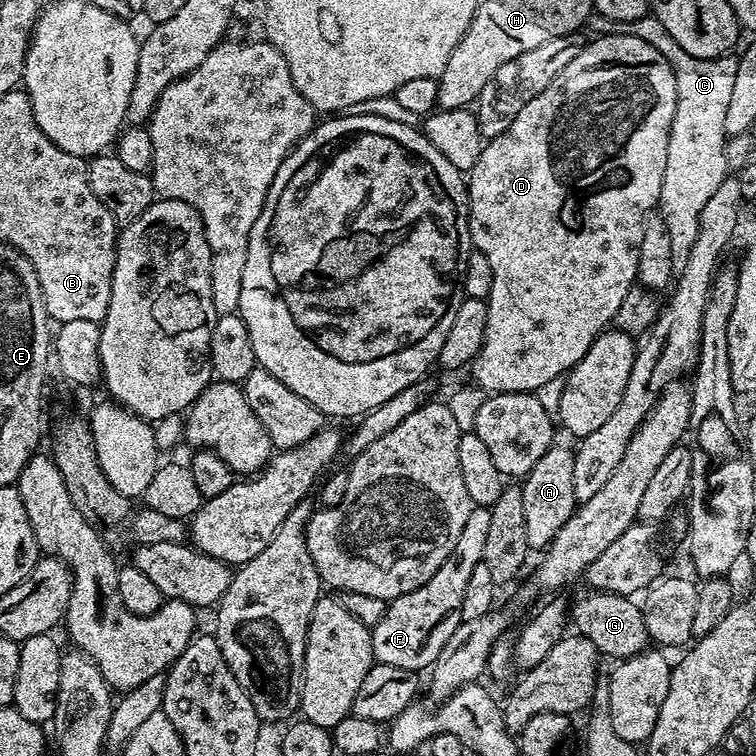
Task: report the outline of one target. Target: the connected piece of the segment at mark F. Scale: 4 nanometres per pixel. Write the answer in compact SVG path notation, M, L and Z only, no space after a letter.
M473 507L470 518L466 518L466 526L462 526L462 535L450 550L450 558L438 566L434 578L418 590L410 590L410 594L402 594L394 598L385 607L382 618L372 629L372 658L377 664L398 666L402 670L419 673L420 668L431 669L442 654L446 642L458 630L462 623L460 607L462 606L462 593L466 591L470 573L474 566L482 563L486 550L486 533L490 530L491 508Z

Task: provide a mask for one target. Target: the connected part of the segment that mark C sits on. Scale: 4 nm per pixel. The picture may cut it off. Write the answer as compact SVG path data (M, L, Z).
M654 15L623 24L617 20L611 21L610 32L613 36L633 36L650 42L650 46L657 48L670 62L676 79L678 98L674 106L674 120L670 126L670 138L666 146L666 174L662 174L662 194L658 205L658 213L666 224L667 233L670 234L672 249L672 267L679 270L683 268L686 258L690 258L690 250L694 250L694 238L698 238L698 222L702 218L702 209L706 201L714 195L714 190L722 186L724 179L730 175L728 168L728 152L724 149L726 141L726 110L729 108L730 93L734 87L736 77L736 60L731 55L725 54L714 60L694 58L694 54L686 54L666 30L662 30L662 22Z

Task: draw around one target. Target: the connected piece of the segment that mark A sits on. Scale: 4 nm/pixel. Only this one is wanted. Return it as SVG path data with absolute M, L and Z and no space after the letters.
M554 446L549 452L542 454L538 466L534 466L534 470L530 470L528 475L523 477L522 487L524 489L522 506L526 506L526 542L529 549L547 549L558 534L558 530L566 526L566 522L578 507L574 494L573 449Z

